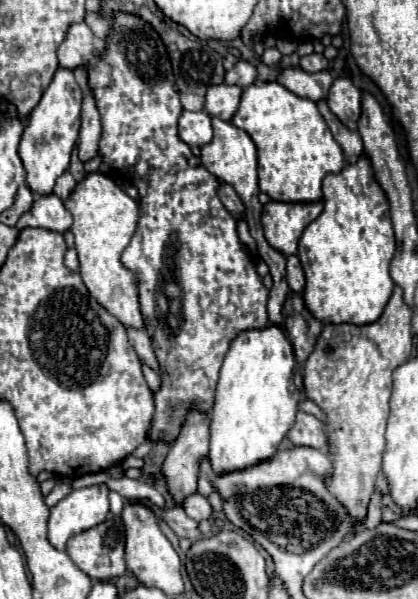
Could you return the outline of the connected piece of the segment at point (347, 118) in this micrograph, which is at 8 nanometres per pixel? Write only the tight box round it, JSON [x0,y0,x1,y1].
[328,78,360,130]

